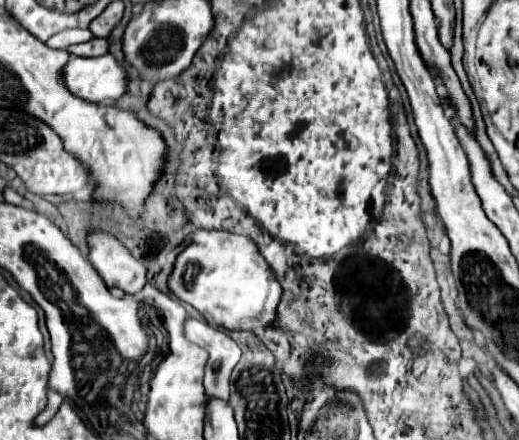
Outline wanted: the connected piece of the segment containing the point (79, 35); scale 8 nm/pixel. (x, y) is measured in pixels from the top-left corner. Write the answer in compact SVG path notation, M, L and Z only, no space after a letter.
M64 30L64 32L54 34L46 44L50 48L68 48L72 44L80 44L80 42L86 42L92 38L94 38L94 34L90 30Z

